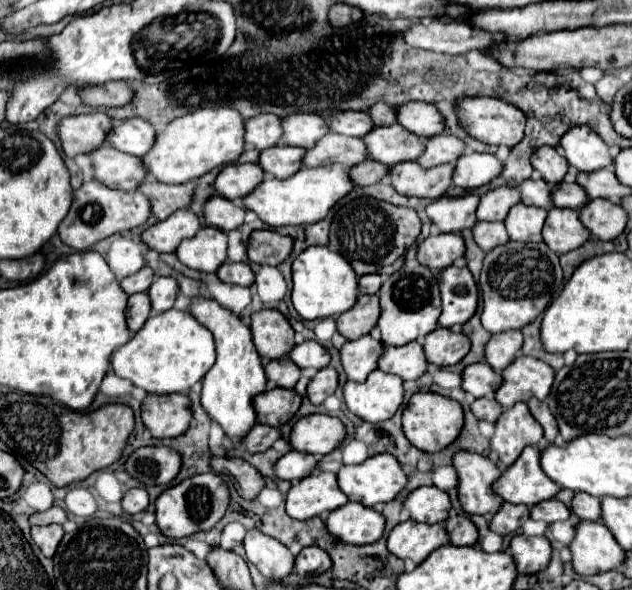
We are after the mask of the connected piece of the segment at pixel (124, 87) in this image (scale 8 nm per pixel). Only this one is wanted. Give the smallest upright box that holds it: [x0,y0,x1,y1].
[77,82,135,106]

